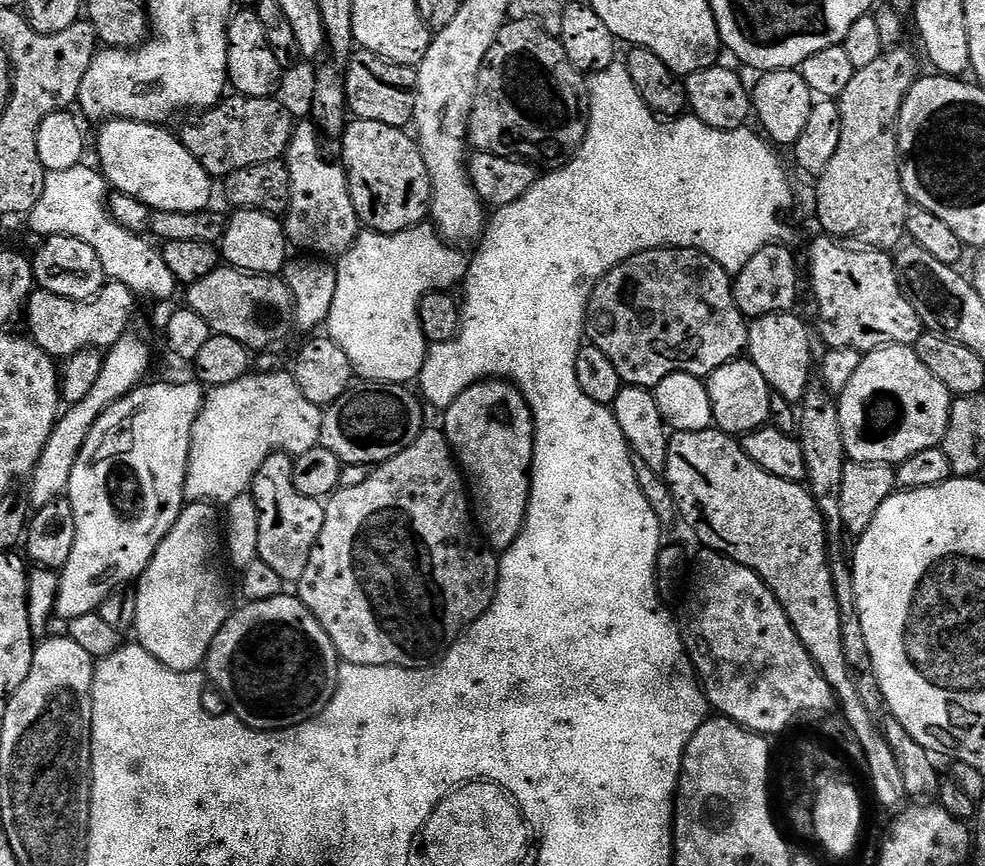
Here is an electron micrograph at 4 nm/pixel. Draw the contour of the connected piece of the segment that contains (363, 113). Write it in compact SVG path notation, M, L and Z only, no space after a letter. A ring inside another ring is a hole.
M363 50L353 51L346 61L344 77L344 93L348 99L348 111L355 119L370 122L386 122L386 126L407 129L416 115L416 68L408 68L405 64L391 64L381 56Z

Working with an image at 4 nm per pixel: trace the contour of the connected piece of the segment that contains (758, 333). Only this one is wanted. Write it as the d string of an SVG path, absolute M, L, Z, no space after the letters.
M795 311L779 312L755 317L748 324L747 355L752 364L762 370L769 388L784 400L803 401L810 391L808 379L812 376L812 336L808 328L796 317Z

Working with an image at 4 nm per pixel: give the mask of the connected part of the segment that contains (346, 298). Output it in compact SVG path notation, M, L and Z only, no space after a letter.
M431 223L417 224L405 232L394 235L371 230L361 231L352 243L350 251L335 261L336 289L334 302L326 321L326 332L331 340L350 358L352 371L364 382L381 384L399 384L408 386L419 377L429 343L422 334L418 318L420 299L428 292L452 290L463 281L468 272L469 261L459 252L459 247L445 242L439 231Z

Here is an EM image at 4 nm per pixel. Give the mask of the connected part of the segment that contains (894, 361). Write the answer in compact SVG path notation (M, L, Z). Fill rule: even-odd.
M888 344L861 359L854 378L839 393L844 455L854 462L899 466L910 454L944 443L954 397L918 358L915 347Z

